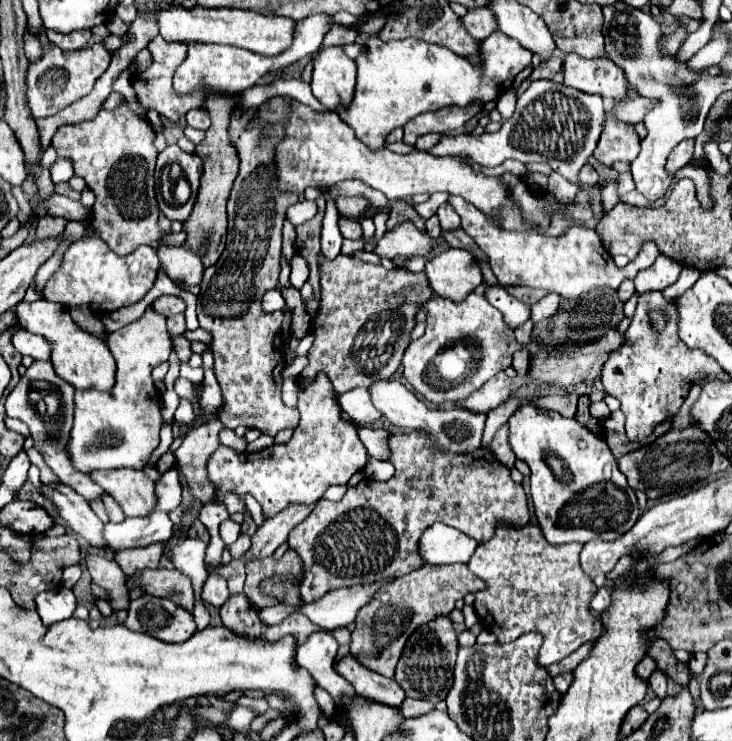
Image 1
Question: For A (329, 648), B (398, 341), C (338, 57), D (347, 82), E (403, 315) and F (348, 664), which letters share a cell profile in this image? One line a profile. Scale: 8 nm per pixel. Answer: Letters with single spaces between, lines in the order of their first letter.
A
B E
C D
F

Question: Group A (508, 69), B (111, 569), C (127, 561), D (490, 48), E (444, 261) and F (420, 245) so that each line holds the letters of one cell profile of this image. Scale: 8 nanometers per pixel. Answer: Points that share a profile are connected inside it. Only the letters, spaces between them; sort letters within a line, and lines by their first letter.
A D
B
C
E
F

